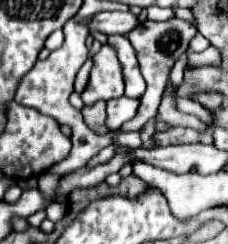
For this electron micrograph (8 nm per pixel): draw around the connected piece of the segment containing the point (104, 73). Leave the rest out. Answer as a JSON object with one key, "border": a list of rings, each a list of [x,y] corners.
{"border":[[[104,44],[100,52],[92,58],[92,74],[86,90],[82,92],[82,100],[86,106],[96,104],[98,100],[110,100],[124,94],[124,80],[122,80],[122,66],[116,58],[114,48]]]}

